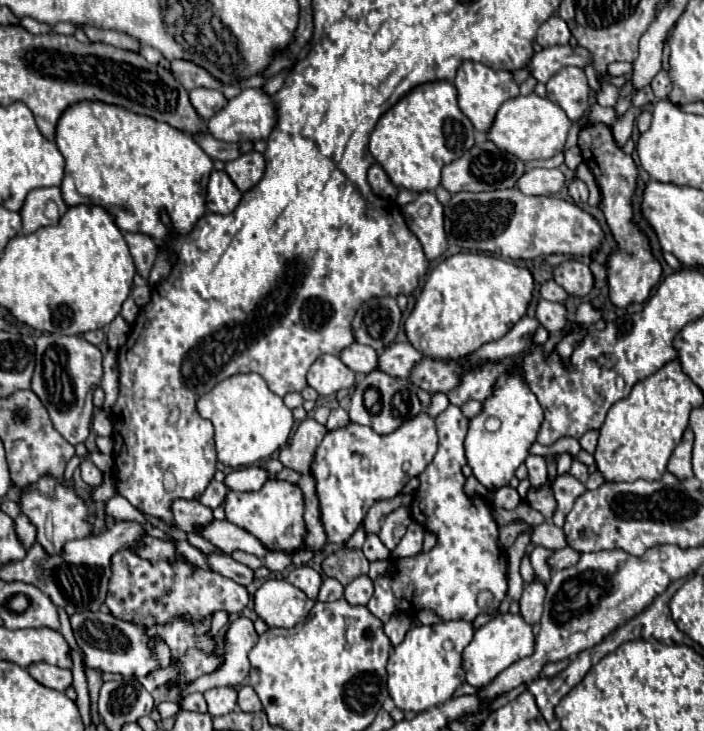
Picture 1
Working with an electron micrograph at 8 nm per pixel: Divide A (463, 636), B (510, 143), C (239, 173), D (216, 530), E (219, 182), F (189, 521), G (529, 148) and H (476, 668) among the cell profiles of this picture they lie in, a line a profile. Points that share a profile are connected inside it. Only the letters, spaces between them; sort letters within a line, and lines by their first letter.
A
B G
C
D
E
F
H

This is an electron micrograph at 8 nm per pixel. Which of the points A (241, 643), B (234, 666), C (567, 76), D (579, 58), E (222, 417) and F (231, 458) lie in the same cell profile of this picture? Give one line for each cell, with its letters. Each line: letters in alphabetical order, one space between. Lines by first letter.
A B
C
D
E F

